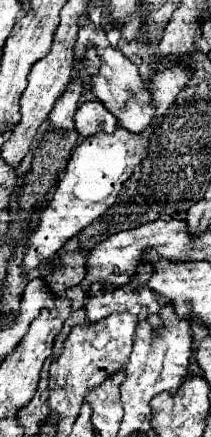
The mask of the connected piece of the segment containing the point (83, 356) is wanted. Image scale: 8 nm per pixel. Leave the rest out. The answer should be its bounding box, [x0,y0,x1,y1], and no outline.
[47,312,137,420]

